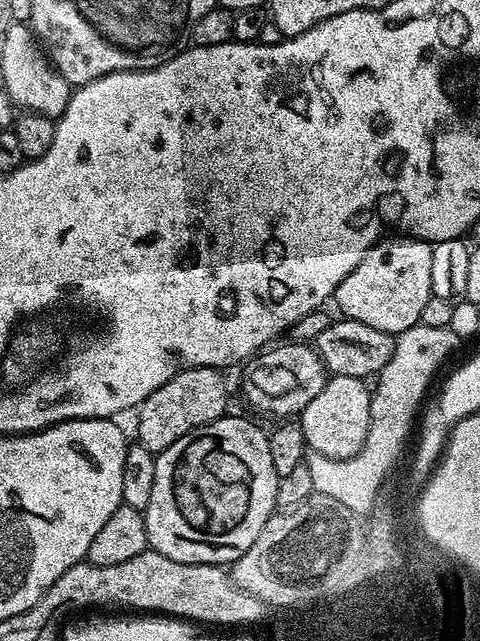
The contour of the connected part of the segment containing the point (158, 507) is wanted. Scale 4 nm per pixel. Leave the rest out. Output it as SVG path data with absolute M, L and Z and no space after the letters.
M226 414L221 420L204 424L201 428L194 429L190 434L182 434L182 438L178 438L178 442L174 442L174 446L166 446L166 450L162 450L156 456L154 491L150 494L150 502L142 510L151 551L166 554L166 558L174 558L174 562L228 566L238 558L242 558L242 554L246 554L246 550L250 550L250 546L254 546L254 542L258 542L258 534L262 534L262 526L266 526L272 513L277 511L276 495L280 485L280 475L274 470L274 461L270 458L268 432L265 429L260 429L254 421L247 420L244 416L232 415Z

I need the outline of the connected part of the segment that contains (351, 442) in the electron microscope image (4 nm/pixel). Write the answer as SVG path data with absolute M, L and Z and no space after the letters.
M329 375L321 392L310 402L310 406L306 406L298 413L298 423L302 426L302 434L306 438L309 449L335 460L354 458L354 454L358 454L358 450L362 450L366 442L366 430L370 430L371 405L372 393L366 390L360 378Z

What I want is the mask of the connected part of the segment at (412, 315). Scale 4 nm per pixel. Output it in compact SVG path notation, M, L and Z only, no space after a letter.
M415 238L388 239L377 240L370 250L366 250L362 262L358 262L358 266L354 266L354 270L350 274L346 274L346 278L342 278L342 282L336 287L334 304L340 307L339 315L345 320L362 322L374 327L375 330L399 334L420 323L422 309L426 307L426 302L432 296L430 286L432 244L429 241Z

